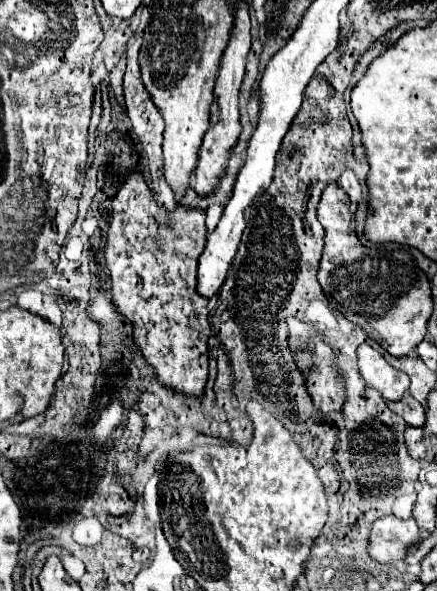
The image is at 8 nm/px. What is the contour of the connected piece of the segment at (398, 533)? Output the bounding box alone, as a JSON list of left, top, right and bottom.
[369,515,421,563]

